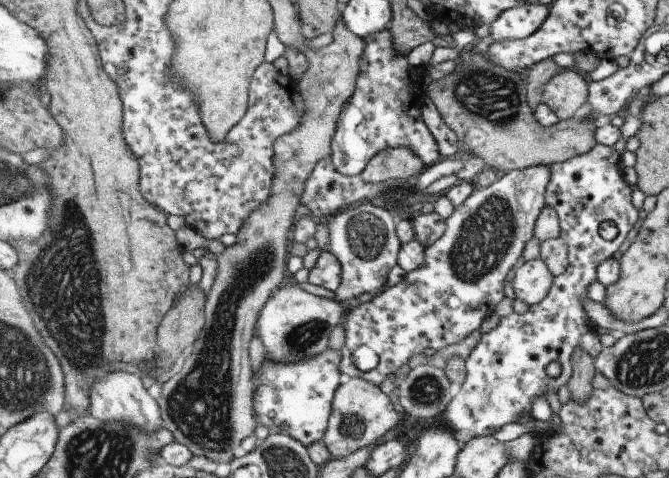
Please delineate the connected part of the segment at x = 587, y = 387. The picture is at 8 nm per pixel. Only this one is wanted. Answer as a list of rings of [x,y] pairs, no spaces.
[[[577,349],[572,356],[573,376],[572,380],[568,382],[568,390],[571,392],[570,400],[577,400],[577,402],[587,402],[589,396],[595,390],[593,380],[597,376],[598,370],[594,364],[594,359],[587,350]]]

